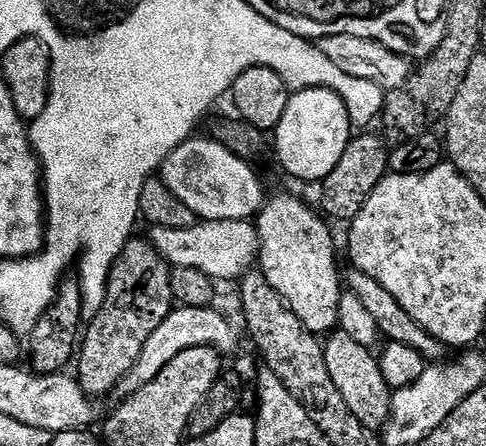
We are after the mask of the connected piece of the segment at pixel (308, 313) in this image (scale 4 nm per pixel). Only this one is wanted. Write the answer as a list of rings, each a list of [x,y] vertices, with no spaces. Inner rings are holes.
[[[276,194],[273,198],[271,195],[256,215],[254,225],[260,237],[258,266],[266,276],[270,288],[274,288],[274,292],[284,298],[284,303],[298,316],[298,320],[302,320],[308,331],[317,336],[324,336],[340,325],[338,306],[342,293],[342,270],[340,274],[339,268],[336,267],[336,242],[332,239],[331,228],[327,226],[329,223],[313,210],[292,194]]]

